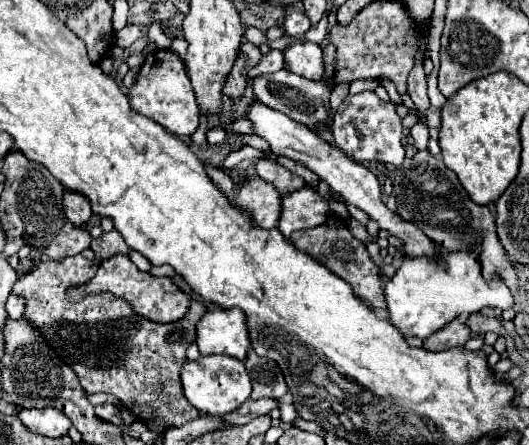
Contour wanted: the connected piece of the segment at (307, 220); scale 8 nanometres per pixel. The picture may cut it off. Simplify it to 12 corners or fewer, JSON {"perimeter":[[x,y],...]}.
{"perimeter":[[303,187],[283,199],[279,231],[325,225],[321,195]]}

